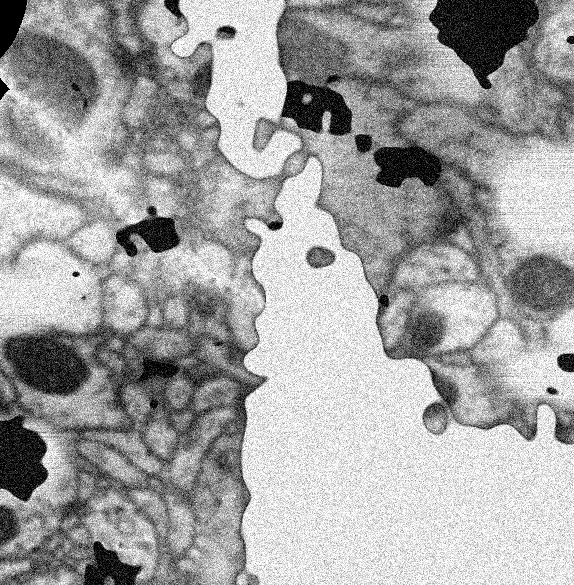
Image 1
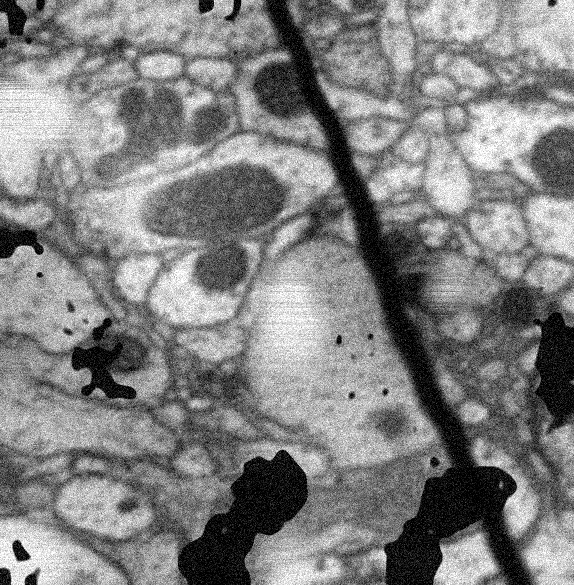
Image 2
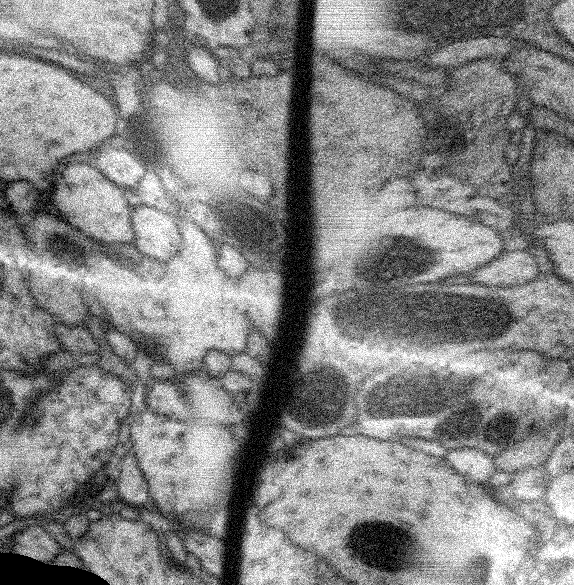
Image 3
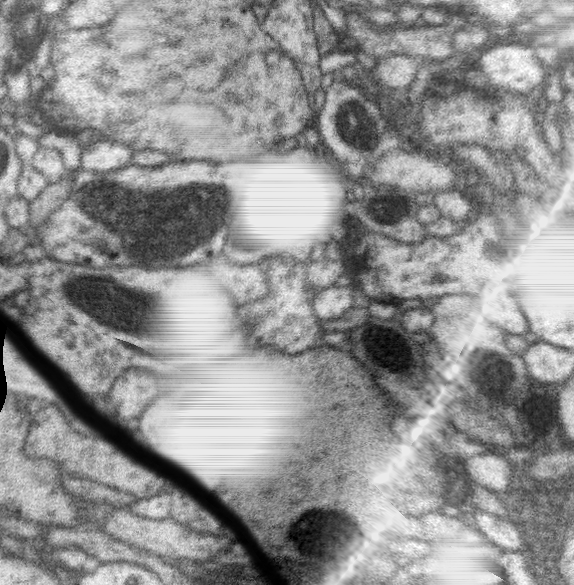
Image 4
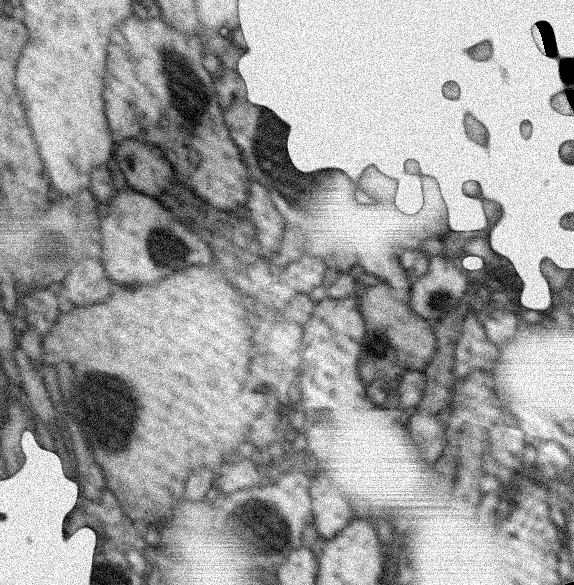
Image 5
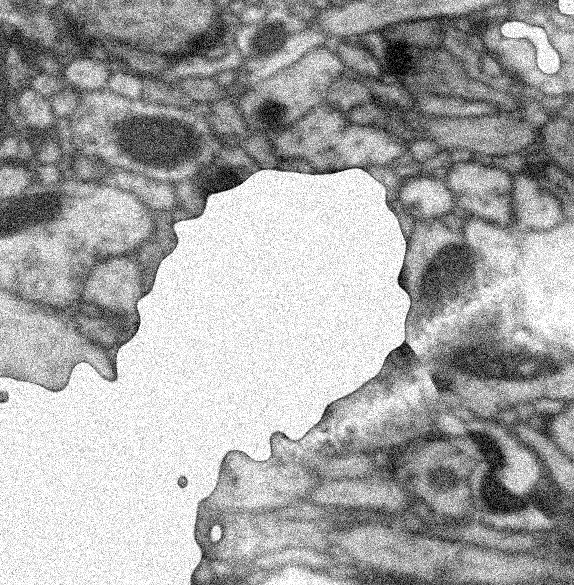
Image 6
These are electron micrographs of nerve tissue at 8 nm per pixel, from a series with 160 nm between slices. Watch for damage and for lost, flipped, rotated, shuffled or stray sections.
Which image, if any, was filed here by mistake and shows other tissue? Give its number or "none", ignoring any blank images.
none

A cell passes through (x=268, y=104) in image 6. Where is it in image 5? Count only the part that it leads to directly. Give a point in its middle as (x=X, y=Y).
(x=411, y=339)

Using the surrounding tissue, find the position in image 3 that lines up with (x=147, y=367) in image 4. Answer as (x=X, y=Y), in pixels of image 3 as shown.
(x=482, y=290)

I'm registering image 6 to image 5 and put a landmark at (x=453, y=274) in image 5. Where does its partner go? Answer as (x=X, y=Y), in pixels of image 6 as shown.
(x=287, y=3)

